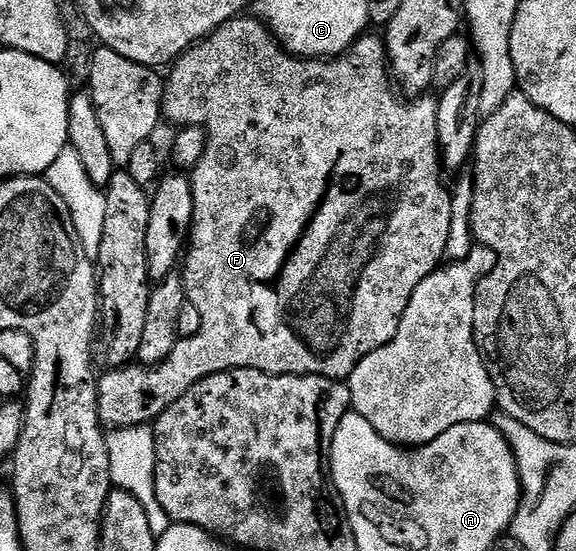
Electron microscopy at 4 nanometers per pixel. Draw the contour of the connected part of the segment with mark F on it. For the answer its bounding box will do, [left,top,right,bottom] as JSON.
[96,16,452,428]

